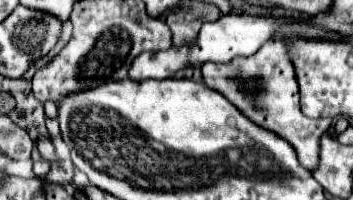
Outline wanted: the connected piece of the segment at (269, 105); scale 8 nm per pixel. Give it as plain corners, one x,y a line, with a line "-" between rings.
267,41
261,49
249,57
233,57
229,63
203,63
203,81
211,89
229,99
247,119
255,125
273,131
293,145
299,163
307,171
315,171
319,165
319,139
333,123
331,119
309,119
299,109
299,89
295,69
289,61
289,51
283,41

